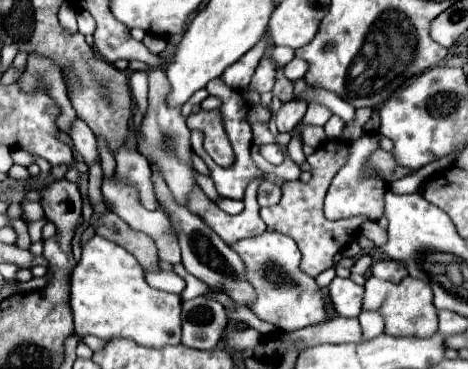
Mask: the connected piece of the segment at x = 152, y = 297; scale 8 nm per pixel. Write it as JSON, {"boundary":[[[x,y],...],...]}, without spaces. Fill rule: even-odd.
{"boundary":[[[94,235],[90,241],[82,245],[82,255],[72,273],[72,311],[74,325],[78,335],[96,335],[100,339],[112,337],[130,337],[146,347],[162,347],[166,343],[180,343],[180,295],[172,295],[166,291],[152,289],[142,275],[142,267],[120,245]]]}

